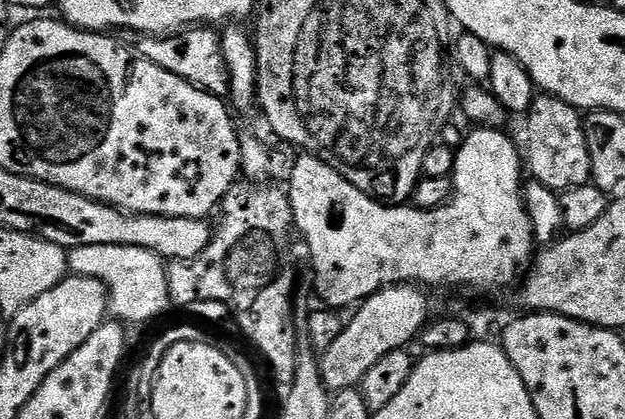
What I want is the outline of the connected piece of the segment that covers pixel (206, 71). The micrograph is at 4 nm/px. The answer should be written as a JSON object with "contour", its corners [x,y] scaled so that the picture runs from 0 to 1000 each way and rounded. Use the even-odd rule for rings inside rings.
{"contour":[[[314,60],[282,74],[277,84],[230,84],[219,74],[197,74],[194,93],[205,112],[221,122],[226,136],[245,146],[245,155],[258,155],[258,165],[302,193],[328,222],[357,232],[370,215],[370,177],[357,134],[357,95],[352,76],[336,62]]]}

